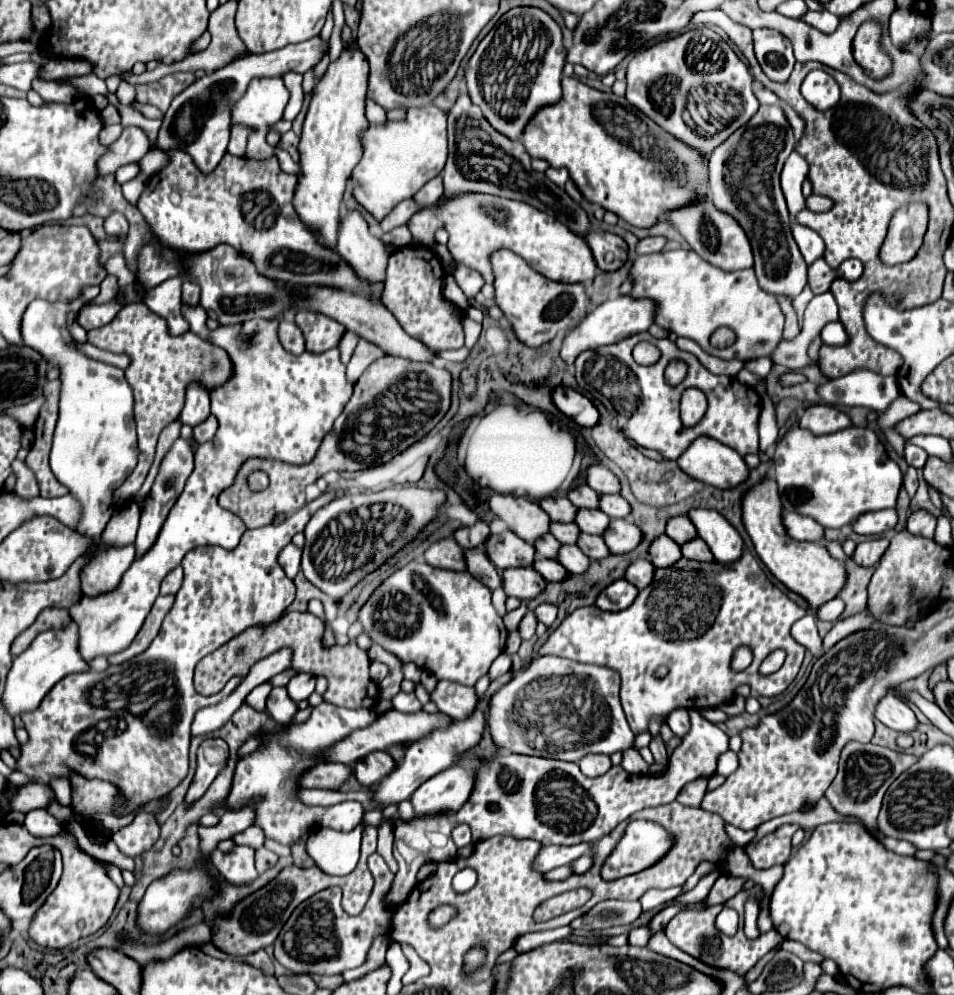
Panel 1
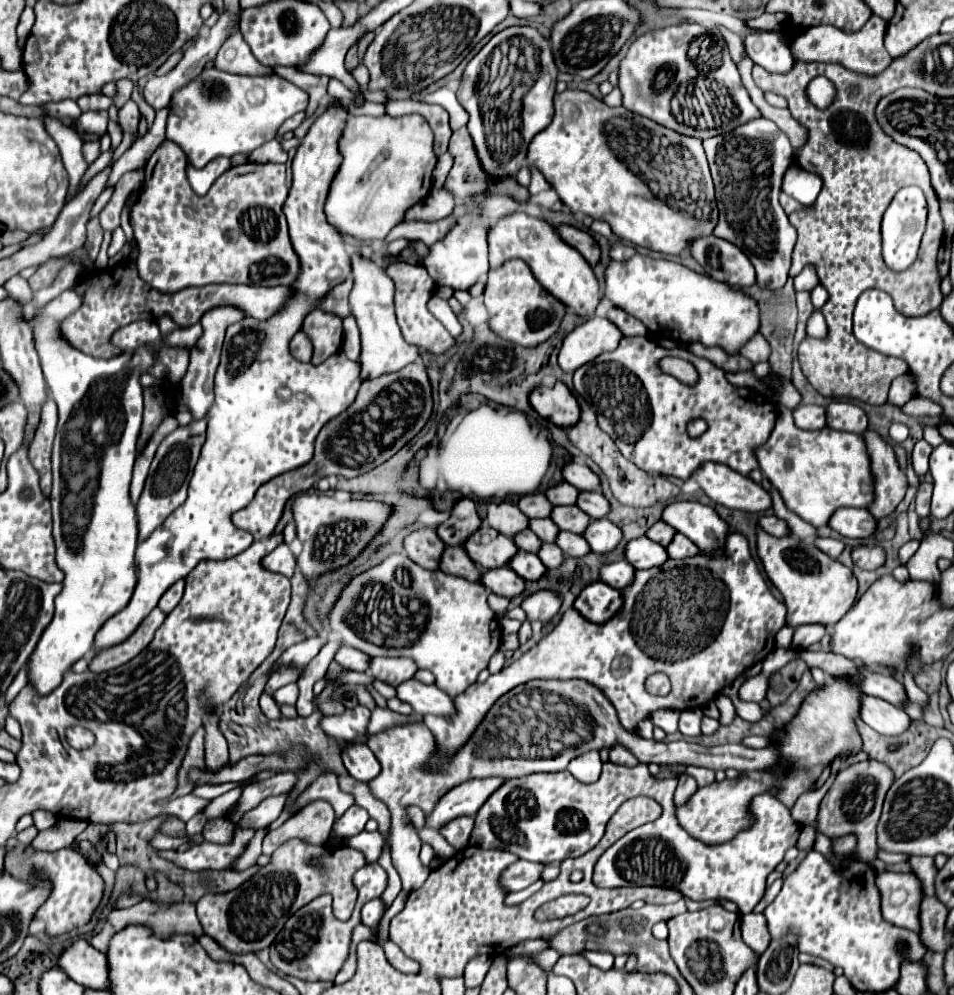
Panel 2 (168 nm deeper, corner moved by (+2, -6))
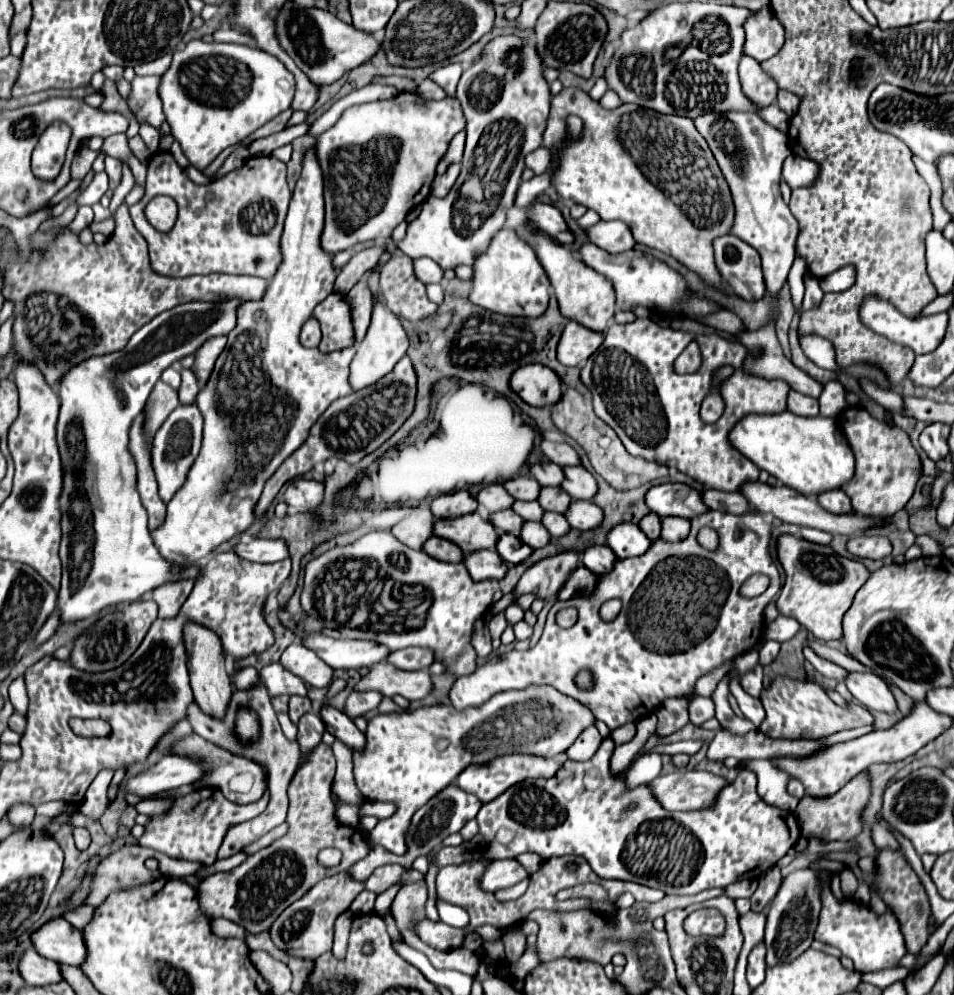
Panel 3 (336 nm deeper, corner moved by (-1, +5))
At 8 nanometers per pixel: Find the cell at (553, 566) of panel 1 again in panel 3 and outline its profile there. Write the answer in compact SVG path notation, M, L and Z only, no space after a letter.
M501 534L495 550L501 556L501 560L507 564L519 564L523 562L523 558L527 558L527 554L531 554L531 548L527 548L525 542L521 542L513 534Z

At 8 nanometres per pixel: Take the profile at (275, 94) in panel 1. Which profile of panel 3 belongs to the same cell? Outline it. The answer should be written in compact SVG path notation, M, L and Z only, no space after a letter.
M191 40L183 50L173 52L173 62L169 70L161 76L161 84L157 88L159 98L163 102L163 112L171 126L171 136L181 144L183 154L189 158L191 166L197 170L207 168L225 148L237 144L265 122L285 112L291 106L293 94L293 74L279 64L279 60L271 54L265 54L259 48L243 46L243 44L219 44L219 42L203 42Z

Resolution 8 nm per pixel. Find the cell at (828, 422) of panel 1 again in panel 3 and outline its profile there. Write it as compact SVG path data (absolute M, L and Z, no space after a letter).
M795 390L787 396L787 410L799 414L799 416L817 416L819 414L819 402L811 396L803 396Z

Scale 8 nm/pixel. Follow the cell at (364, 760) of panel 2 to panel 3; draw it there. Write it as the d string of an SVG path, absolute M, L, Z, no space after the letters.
M323 706L321 708L321 720L325 724L325 730L329 734L333 734L337 740L341 740L343 744L347 744L351 750L361 750L365 744L365 736L363 732L353 724L353 720L343 714L337 708L331 706Z

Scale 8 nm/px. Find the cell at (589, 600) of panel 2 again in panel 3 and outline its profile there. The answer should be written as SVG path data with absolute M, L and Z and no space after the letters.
M577 566L569 574L569 578L561 586L561 590L557 592L557 598L567 600L567 598L573 598L573 596L579 596L579 594L589 594L591 586L595 586L595 578L597 576L591 574L585 566Z

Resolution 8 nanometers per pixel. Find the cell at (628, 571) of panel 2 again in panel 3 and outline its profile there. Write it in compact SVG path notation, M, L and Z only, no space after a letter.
M589 546L583 552L581 564L599 576L599 574L607 574L607 570L611 570L615 560L617 560L615 554L611 554L611 550L607 550L607 546Z

